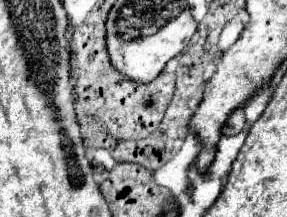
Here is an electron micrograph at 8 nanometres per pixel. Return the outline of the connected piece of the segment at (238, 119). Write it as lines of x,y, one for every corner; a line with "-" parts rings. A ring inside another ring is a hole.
236,110
232,112
232,118
228,118
228,124
224,126
224,136
236,136
244,130
244,124
246,124
246,116
244,116
244,110

